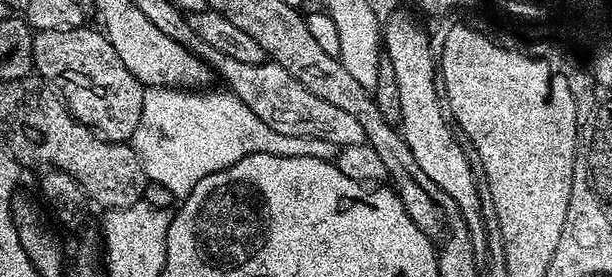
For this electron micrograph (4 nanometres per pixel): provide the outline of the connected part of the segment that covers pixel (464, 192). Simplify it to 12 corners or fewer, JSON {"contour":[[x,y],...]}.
{"contour":[[411,18],[383,25],[401,137],[456,201],[475,256],[486,229],[475,169],[456,143],[434,46]]}

